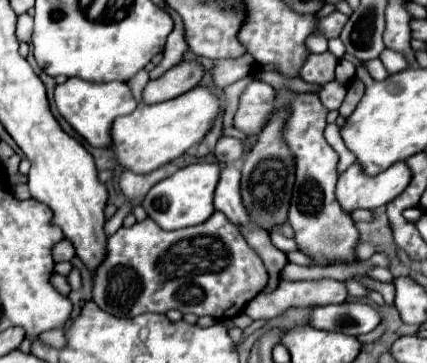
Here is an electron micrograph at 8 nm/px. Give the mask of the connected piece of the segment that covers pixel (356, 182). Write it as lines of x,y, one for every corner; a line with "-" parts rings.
404,161
388,167
376,177
366,177
358,163
350,165
336,183
336,201
346,213
354,209
376,209
390,203
410,183
410,169

